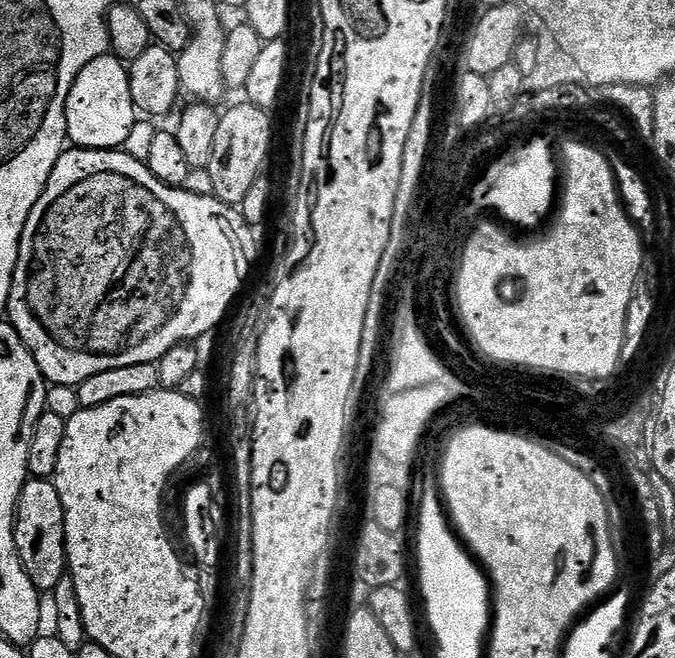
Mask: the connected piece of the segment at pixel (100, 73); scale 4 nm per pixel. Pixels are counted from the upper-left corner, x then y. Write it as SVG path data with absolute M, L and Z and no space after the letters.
M111 54L94 58L94 62L80 71L66 98L68 140L75 147L116 150L124 145L126 138L130 138L138 113L130 94L128 73L125 61Z

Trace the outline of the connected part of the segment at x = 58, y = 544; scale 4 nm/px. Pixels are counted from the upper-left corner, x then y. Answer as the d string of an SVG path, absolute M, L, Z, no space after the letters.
M29 479L20 492L20 501L16 507L16 553L20 555L26 574L30 574L30 582L41 594L52 594L58 582L66 574L66 553L64 551L64 511L62 498L58 498L58 490L52 480Z

